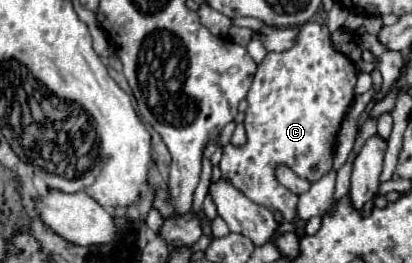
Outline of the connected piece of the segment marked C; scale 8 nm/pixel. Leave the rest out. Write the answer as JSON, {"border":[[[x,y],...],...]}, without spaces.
{"border":[[[314,21],[300,25],[292,49],[286,49],[280,53],[274,53],[274,51],[266,53],[266,57],[258,65],[254,83],[246,97],[248,109],[246,109],[244,127],[246,127],[248,143],[244,147],[226,145],[222,149],[222,159],[220,159],[222,179],[230,181],[250,201],[264,205],[270,211],[280,211],[286,221],[294,221],[296,233],[300,237],[304,237],[306,221],[298,221],[298,213],[296,213],[298,195],[292,193],[290,189],[286,189],[284,185],[280,185],[274,171],[278,165],[286,165],[298,177],[308,179],[312,183],[312,181],[322,179],[332,169],[332,153],[334,153],[336,135],[340,131],[344,115],[348,113],[352,99],[354,99],[354,85],[356,85],[356,69],[346,55],[342,55],[340,51],[336,51],[332,47],[328,27],[314,23]]]}

